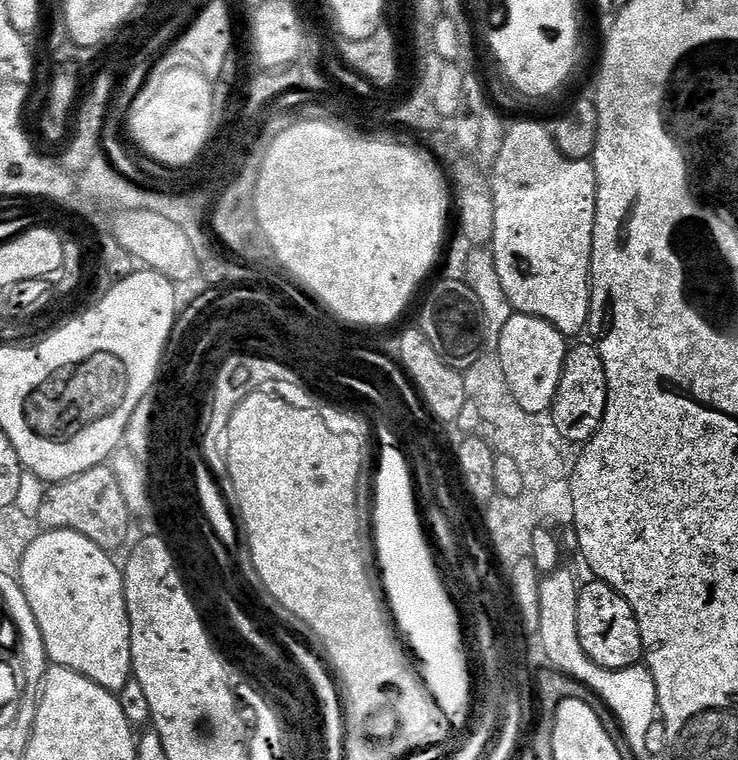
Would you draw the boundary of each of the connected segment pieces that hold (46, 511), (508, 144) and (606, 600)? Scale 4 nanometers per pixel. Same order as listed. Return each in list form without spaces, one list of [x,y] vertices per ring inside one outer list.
[[[103,463],[69,480],[47,485],[35,521],[45,532],[74,530],[74,534],[90,538],[94,546],[112,554],[125,541],[126,530],[134,522],[134,516],[126,506],[114,468]]]
[[[524,120],[507,129],[505,140],[502,142],[501,153],[490,171],[490,183],[494,194],[494,234],[490,251],[493,254],[494,266],[497,267],[498,279],[502,290],[506,292],[516,312],[530,314],[534,318],[542,318],[550,322],[561,334],[569,338],[576,338],[588,326],[590,302],[592,301],[592,243],[594,242],[594,222],[596,221],[596,168],[591,159],[571,160],[566,158],[554,142],[551,131],[532,120]]]
[[[595,578],[589,581],[588,585],[580,588],[576,607],[578,642],[582,650],[586,650],[589,658],[606,670],[637,667],[644,659],[644,647],[642,630],[638,630],[638,618],[634,610],[630,610],[630,602],[626,602],[614,586]]]

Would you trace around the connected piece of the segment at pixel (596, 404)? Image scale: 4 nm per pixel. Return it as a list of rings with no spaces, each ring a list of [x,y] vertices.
[[[573,343],[569,347],[568,357],[562,366],[562,382],[558,382],[558,394],[554,398],[550,413],[554,426],[558,426],[562,438],[577,446],[583,446],[594,438],[594,434],[604,421],[608,401],[606,370],[602,366],[602,358],[595,343],[587,343]]]

